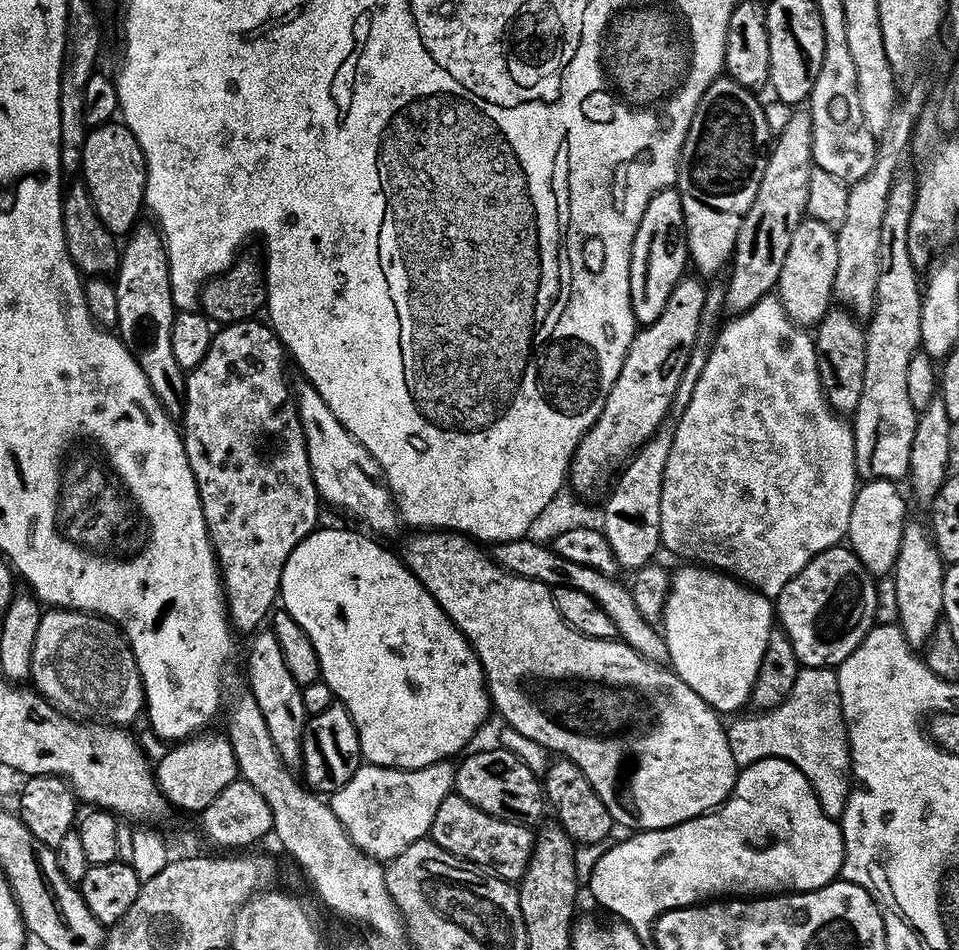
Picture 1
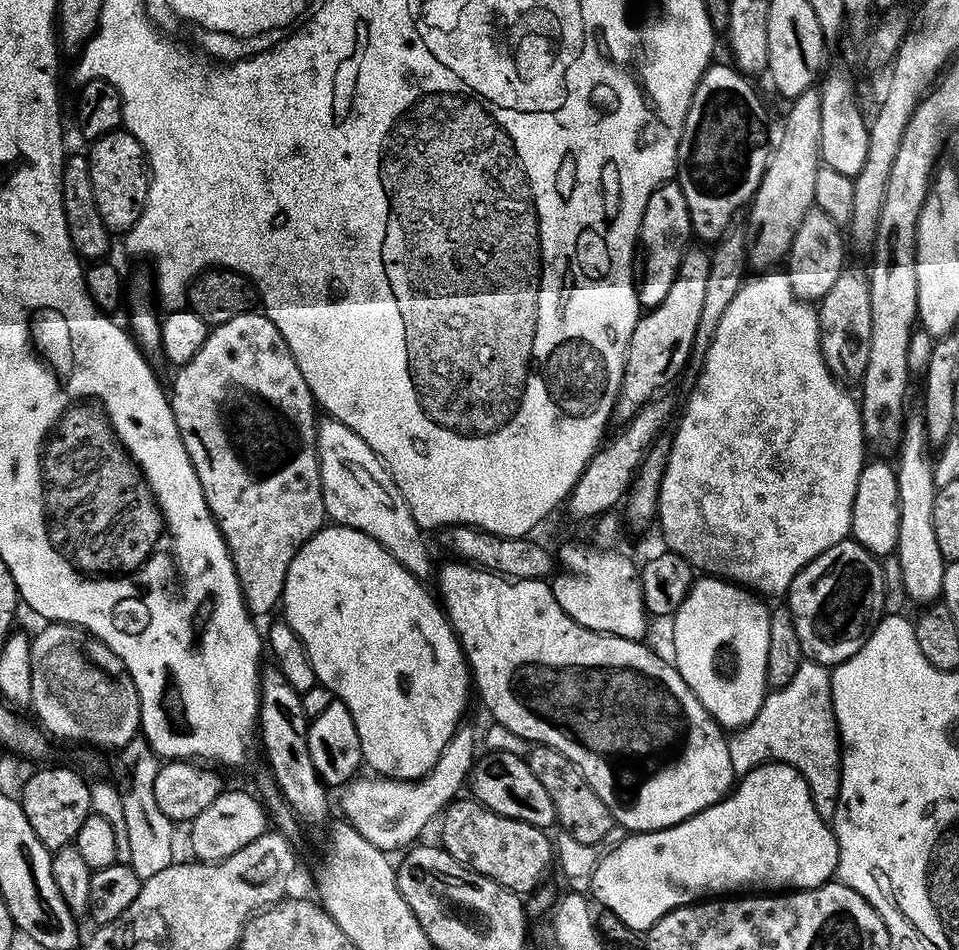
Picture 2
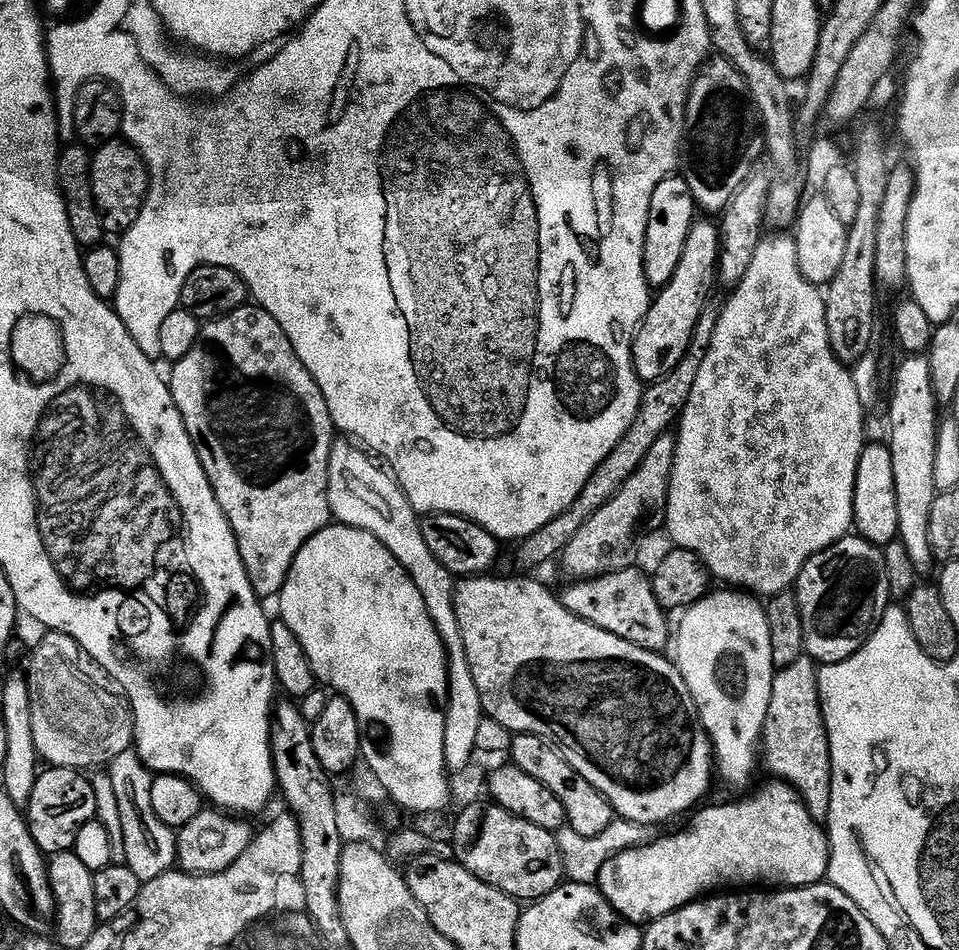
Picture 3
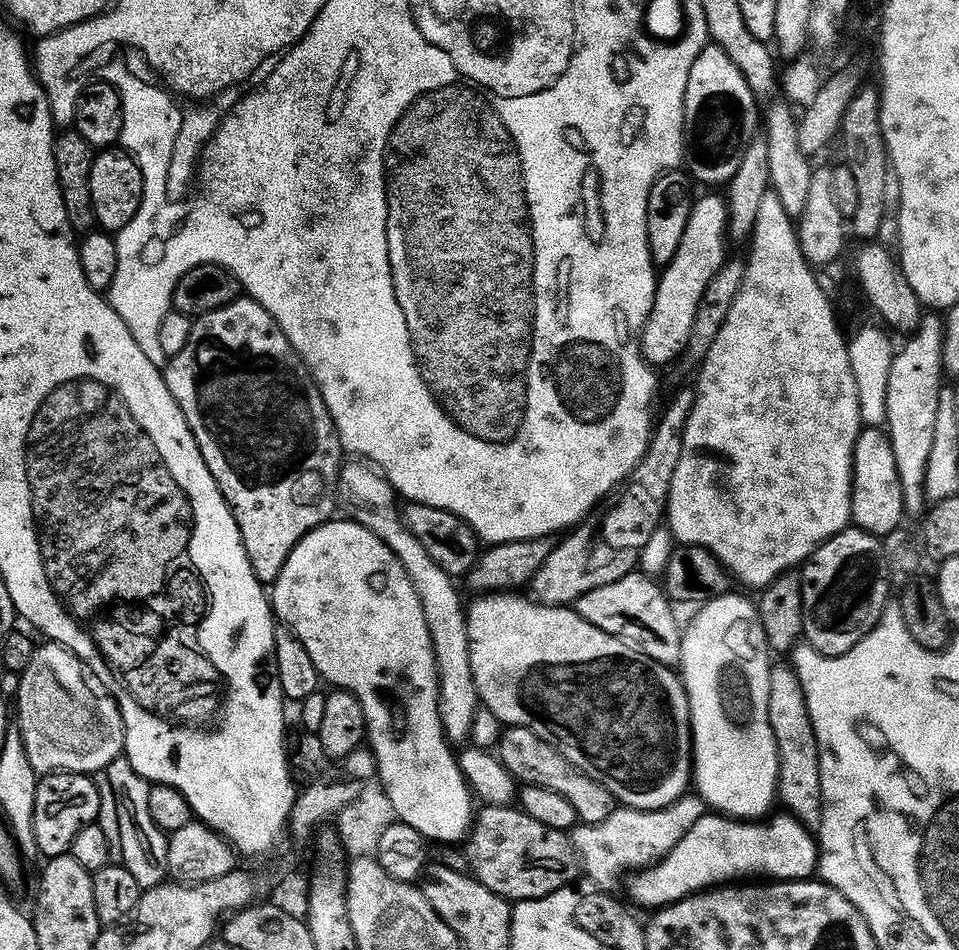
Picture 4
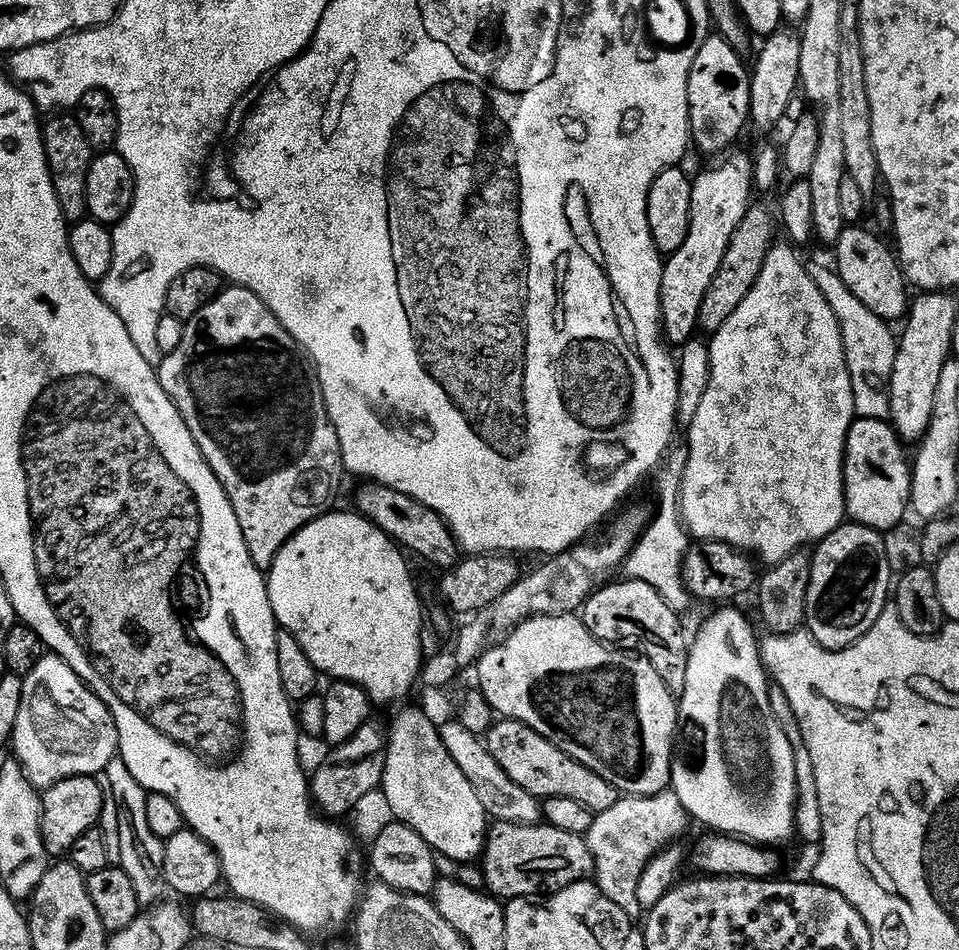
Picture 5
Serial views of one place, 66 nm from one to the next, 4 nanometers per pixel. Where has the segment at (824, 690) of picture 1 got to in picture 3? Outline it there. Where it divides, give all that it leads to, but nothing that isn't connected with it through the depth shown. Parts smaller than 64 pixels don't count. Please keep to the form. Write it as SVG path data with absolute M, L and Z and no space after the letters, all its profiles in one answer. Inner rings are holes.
M805 654L790 666L773 673L760 748L763 765L765 762L772 768L771 773L775 777L787 781L799 794L810 816L822 824L827 821L829 814L830 764L829 740L821 716L816 669L815 661Z

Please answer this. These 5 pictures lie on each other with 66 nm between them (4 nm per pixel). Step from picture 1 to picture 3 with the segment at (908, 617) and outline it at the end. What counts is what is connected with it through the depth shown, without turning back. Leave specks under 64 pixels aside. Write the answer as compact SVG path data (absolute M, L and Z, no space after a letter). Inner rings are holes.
M908 354L896 368L892 376L892 393L888 396L888 437L886 443L890 450L890 466L894 470L894 502L898 506L898 538L906 546L910 562L918 570L934 564L930 550L930 506L934 502L937 489L934 482L934 458L938 425L938 405L934 386L930 386L930 366L924 354Z

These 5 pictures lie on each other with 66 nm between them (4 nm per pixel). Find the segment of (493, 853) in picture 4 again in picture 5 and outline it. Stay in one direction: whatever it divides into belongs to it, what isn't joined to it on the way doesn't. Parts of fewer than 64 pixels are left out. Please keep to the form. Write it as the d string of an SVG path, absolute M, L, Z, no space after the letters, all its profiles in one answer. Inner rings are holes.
M492 820L484 833L484 851L478 857L478 867L484 874L484 888L497 898L536 898L593 875L592 856L585 837L570 834L570 830L558 830L558 826L547 822L519 824Z

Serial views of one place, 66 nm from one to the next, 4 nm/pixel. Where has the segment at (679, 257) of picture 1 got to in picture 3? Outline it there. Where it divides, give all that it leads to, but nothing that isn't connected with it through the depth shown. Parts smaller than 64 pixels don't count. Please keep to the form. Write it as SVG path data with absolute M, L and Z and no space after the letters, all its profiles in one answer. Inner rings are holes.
M667 176L658 182L658 186L654 186L650 194L650 210L646 214L642 246L642 270L646 282L653 289L659 290L670 278L670 274L674 274L674 266L678 266L678 258L682 254L682 242L686 242L686 234L697 212L697 202L690 194L690 186L686 186L683 176Z

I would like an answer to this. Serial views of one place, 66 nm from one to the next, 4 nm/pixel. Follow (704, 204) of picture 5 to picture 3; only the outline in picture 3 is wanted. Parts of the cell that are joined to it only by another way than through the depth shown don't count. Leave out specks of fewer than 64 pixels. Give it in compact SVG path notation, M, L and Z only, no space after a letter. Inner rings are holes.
M693 219L686 242L682 242L682 254L678 266L674 266L674 274L670 274L667 282L651 297L644 317L638 321L636 333L632 335L632 365L642 382L657 380L676 365L682 354L686 354L694 322L698 322L698 314L709 303L708 291L716 280L720 229L713 221L711 224L700 219Z

